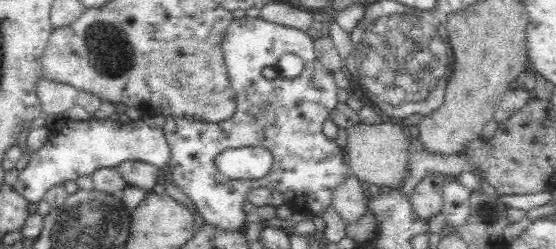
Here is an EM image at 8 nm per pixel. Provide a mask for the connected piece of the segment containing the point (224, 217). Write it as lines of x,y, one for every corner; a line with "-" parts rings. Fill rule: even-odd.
260,16
256,18
234,18
223,35
222,53
224,61
226,62
231,86
235,89
236,107
234,113
229,118
220,121
189,120
183,117
165,115
162,131
170,148
170,159
165,166
165,170
169,171
169,176
175,181
175,184
193,201
194,208
200,212
205,222
218,226
218,228
229,230
230,232
241,230
242,226
247,223
246,215
243,213
243,202
247,200
249,192
255,190
255,188
269,188
269,190
273,192
280,192
284,196
284,204
288,205
293,211
308,213
313,216
321,216
323,212
327,212
327,208
332,206
333,192
335,192
335,189
349,178
351,172
348,161
345,160
347,156
345,156
343,147
339,147
339,143
337,143
336,139
328,138
323,133
323,122
325,119
329,118
331,110
333,110
338,103
335,94
338,87
333,79
333,72
325,68
325,66
319,62
319,59
317,59
317,55
314,51
314,40
311,40
305,31
297,30
297,28
290,28
289,26
282,26
281,24
275,24
273,22
266,22
262,20
-
240,146
262,146
272,154
273,162
271,170
263,176
263,178
233,180
229,177
222,176
218,171
218,168
213,162
213,158
215,158
219,152
225,150
225,148
239,148

